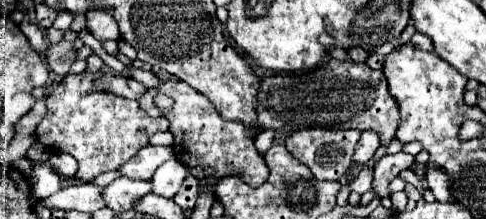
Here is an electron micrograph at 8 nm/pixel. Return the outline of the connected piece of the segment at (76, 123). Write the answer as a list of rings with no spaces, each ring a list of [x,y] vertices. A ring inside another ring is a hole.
[[[90,54],[86,62],[86,72],[66,76],[46,98],[48,112],[36,128],[36,138],[40,144],[50,150],[72,154],[78,160],[76,178],[82,182],[90,182],[102,172],[116,170],[120,164],[128,162],[138,152],[138,148],[148,144],[150,134],[168,130],[166,118],[150,118],[136,100],[126,100],[96,90],[92,86],[92,78],[96,72],[102,72],[104,62],[98,54]]]

